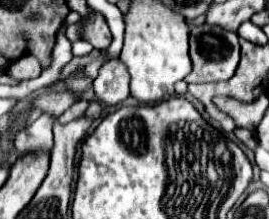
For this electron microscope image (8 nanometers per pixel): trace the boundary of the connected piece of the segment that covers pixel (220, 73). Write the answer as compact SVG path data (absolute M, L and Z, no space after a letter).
M191 26L189 54L193 70L185 78L187 84L229 80L239 64L239 38L217 26Z

